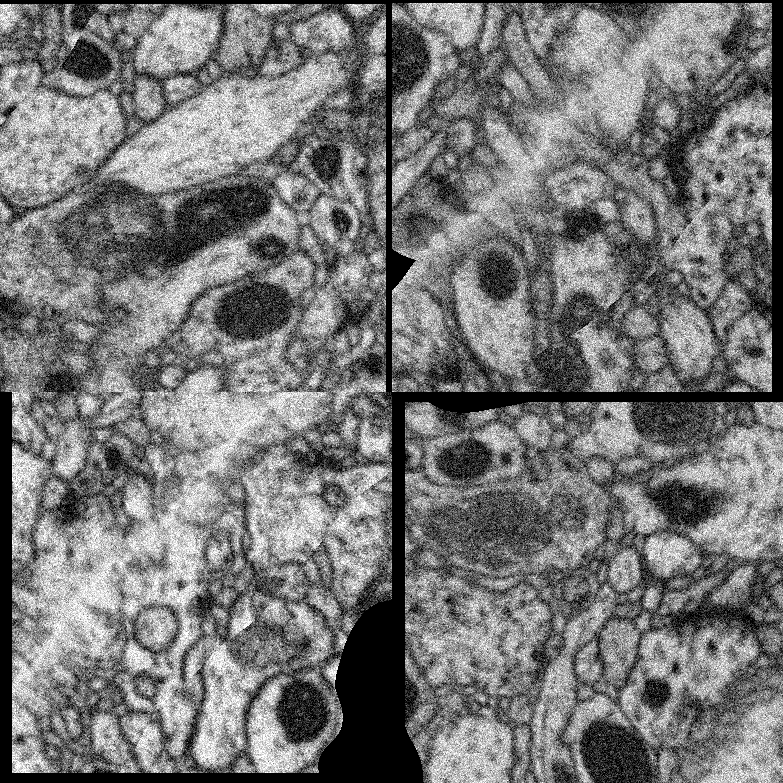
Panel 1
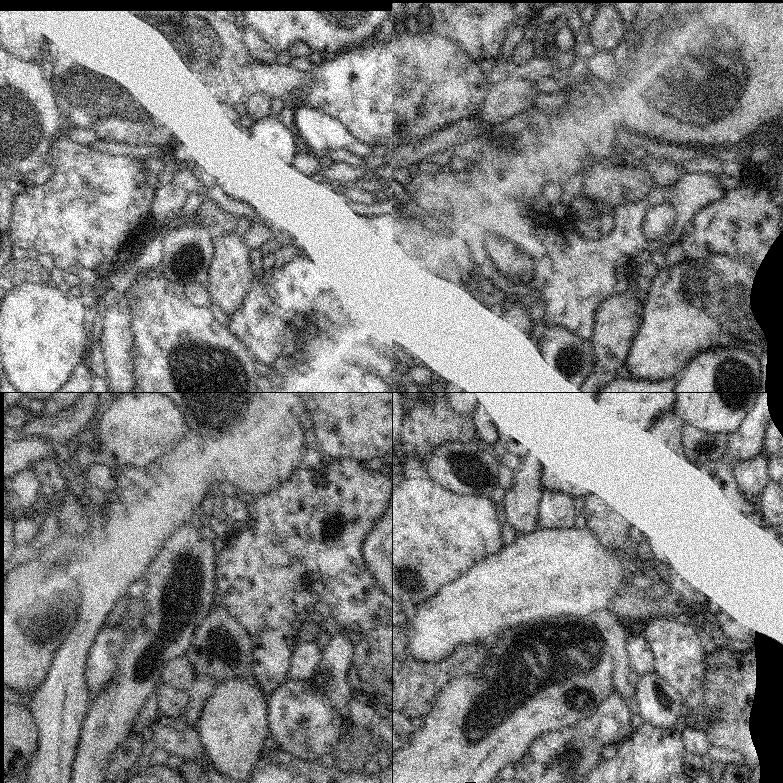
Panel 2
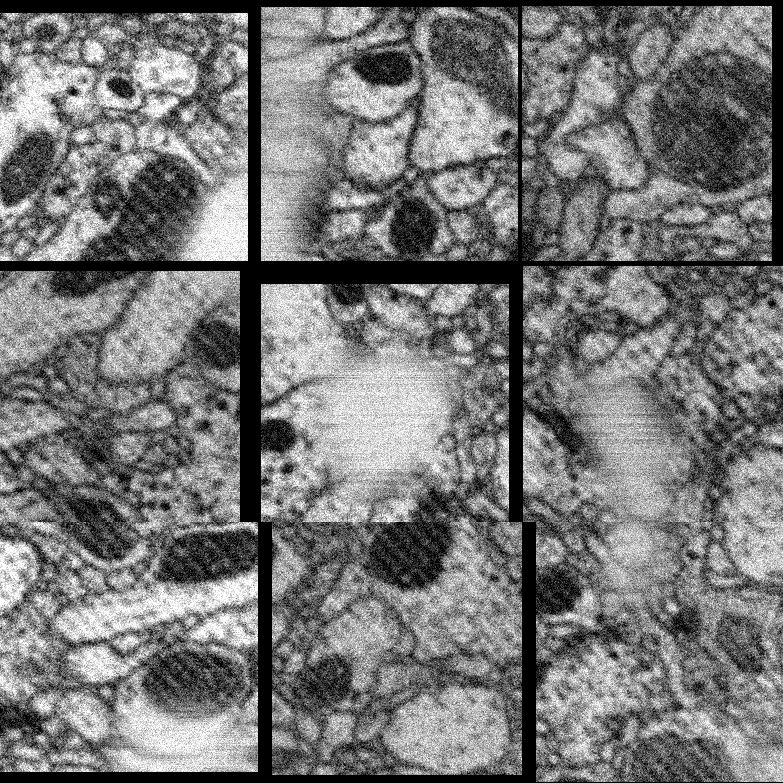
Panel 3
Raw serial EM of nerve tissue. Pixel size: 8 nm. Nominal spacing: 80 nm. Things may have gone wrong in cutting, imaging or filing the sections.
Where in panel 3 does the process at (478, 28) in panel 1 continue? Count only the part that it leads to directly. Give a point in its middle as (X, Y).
(451, 729)

